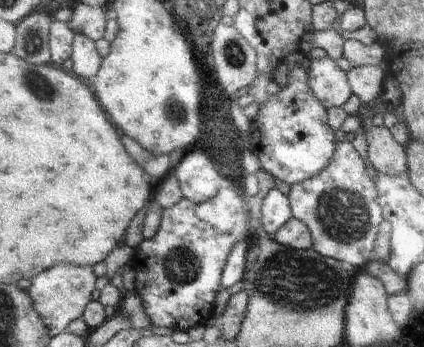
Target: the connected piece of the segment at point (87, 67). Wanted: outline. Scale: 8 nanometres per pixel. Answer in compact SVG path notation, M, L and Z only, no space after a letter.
M82 33L74 37L72 59L69 63L71 72L89 81L99 73L103 58L99 55L96 42Z

